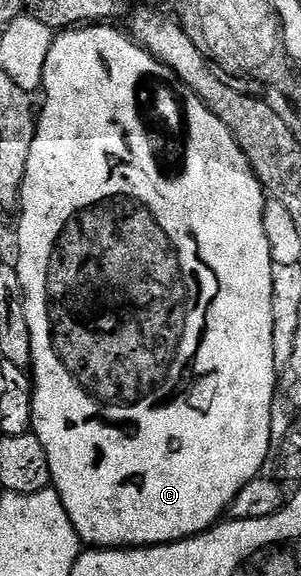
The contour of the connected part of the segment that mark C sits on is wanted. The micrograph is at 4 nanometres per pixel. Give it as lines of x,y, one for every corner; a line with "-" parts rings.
83,25
67,29
55,34
54,44
48,53
48,61
44,61
44,77
41,90
46,91
46,104
41,104
40,114
37,116
38,132
32,141
32,153
28,157
28,169
22,182
22,201
18,219
18,259
16,266
20,273
20,285
24,285
26,298
26,312
28,313
28,330
32,332
32,378
34,380
34,400
32,411
34,426
32,433
44,445
44,453
48,453
48,465
53,490
58,492
60,501
76,529
79,540
94,549
125,549
127,547
155,547
165,543
175,543
181,539
191,539
193,535
200,535
209,531
227,514
230,503
248,485
248,481
259,478
263,474
262,466
270,459
270,426
272,417
276,413
276,398
274,386
280,383
280,371
274,362
272,349
272,273
274,262
272,253
268,249
268,237
264,235
264,209
268,198
262,190
262,183
250,170
248,157
240,149
236,137
192,93
192,89
185,87
179,79
162,64
156,57
152,57
139,43
134,42
125,30
117,31
114,25

